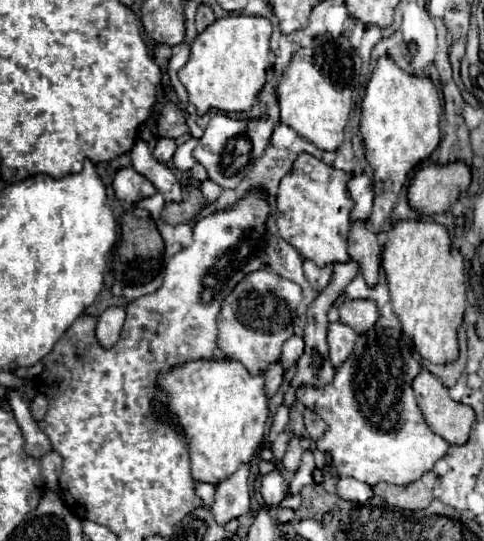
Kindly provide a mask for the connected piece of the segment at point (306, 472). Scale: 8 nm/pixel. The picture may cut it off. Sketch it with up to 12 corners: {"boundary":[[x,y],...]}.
{"boundary":[[311,451],[303,453],[301,465],[289,483],[287,497],[313,483],[315,463]]}

